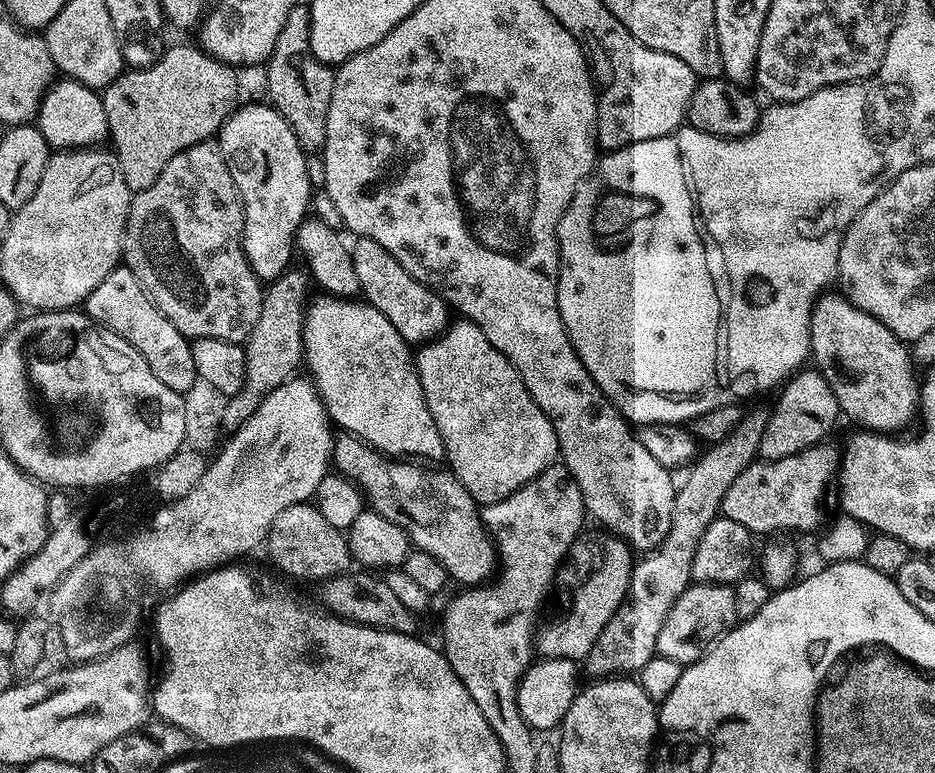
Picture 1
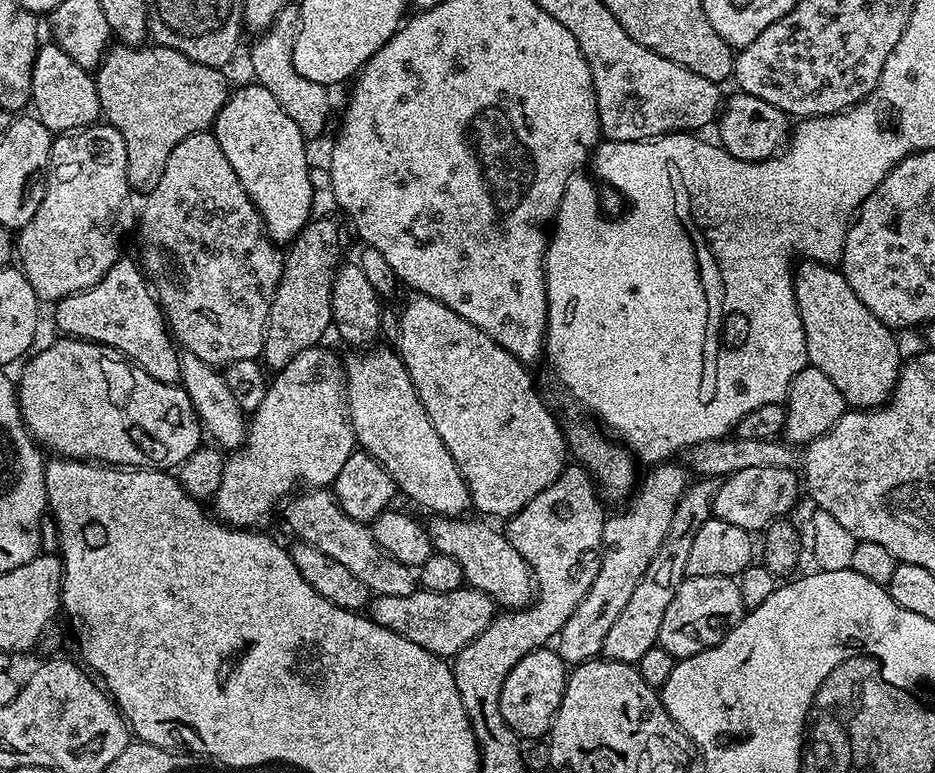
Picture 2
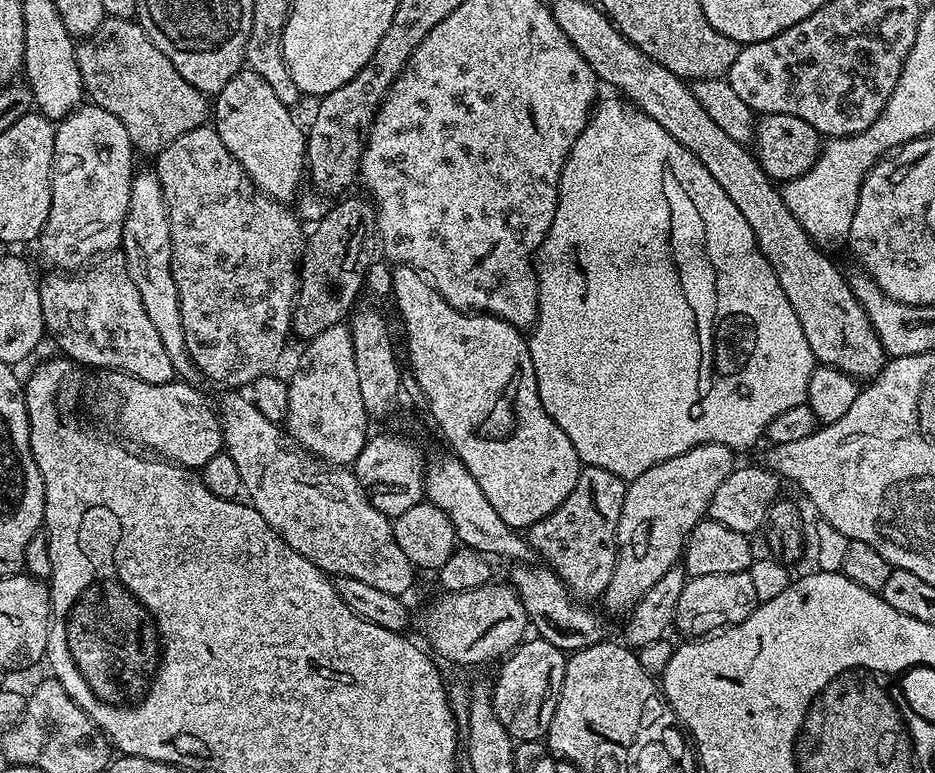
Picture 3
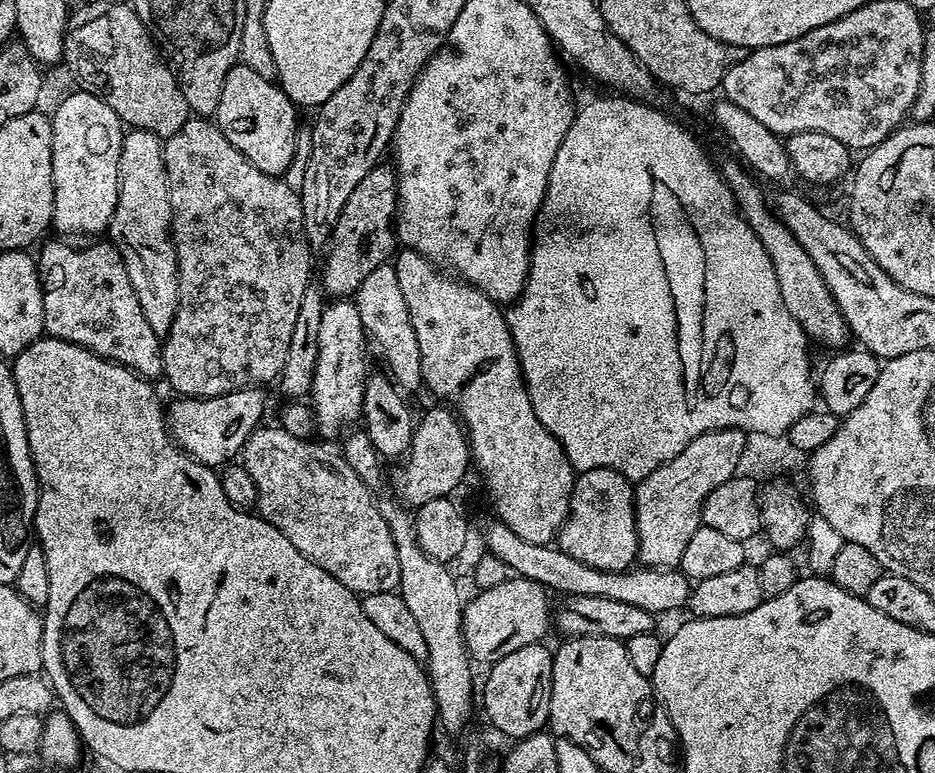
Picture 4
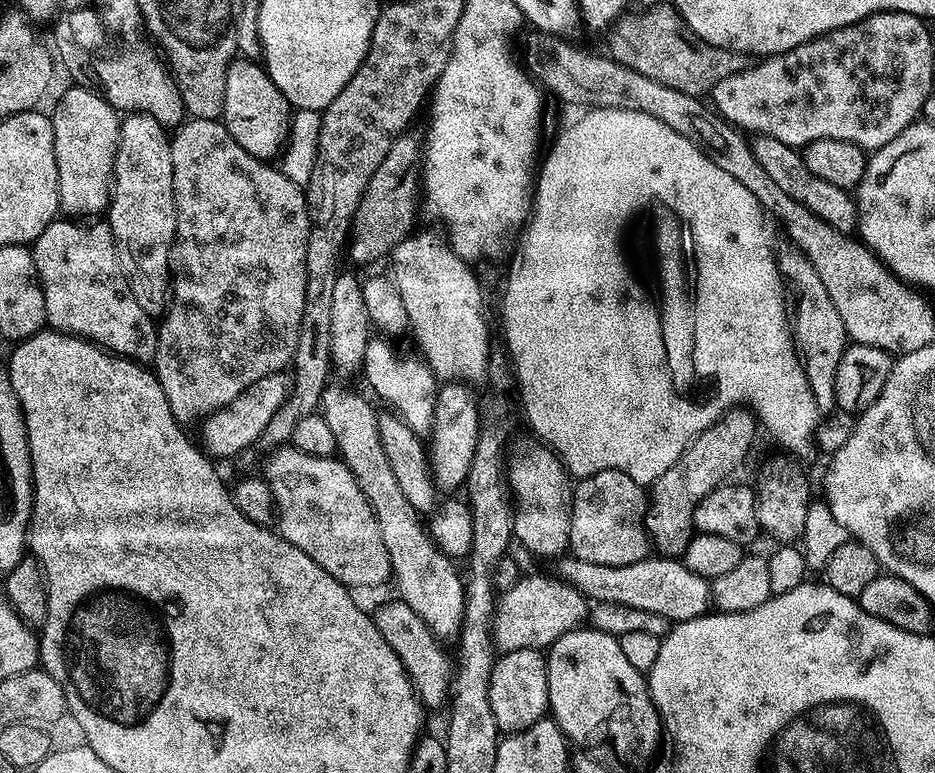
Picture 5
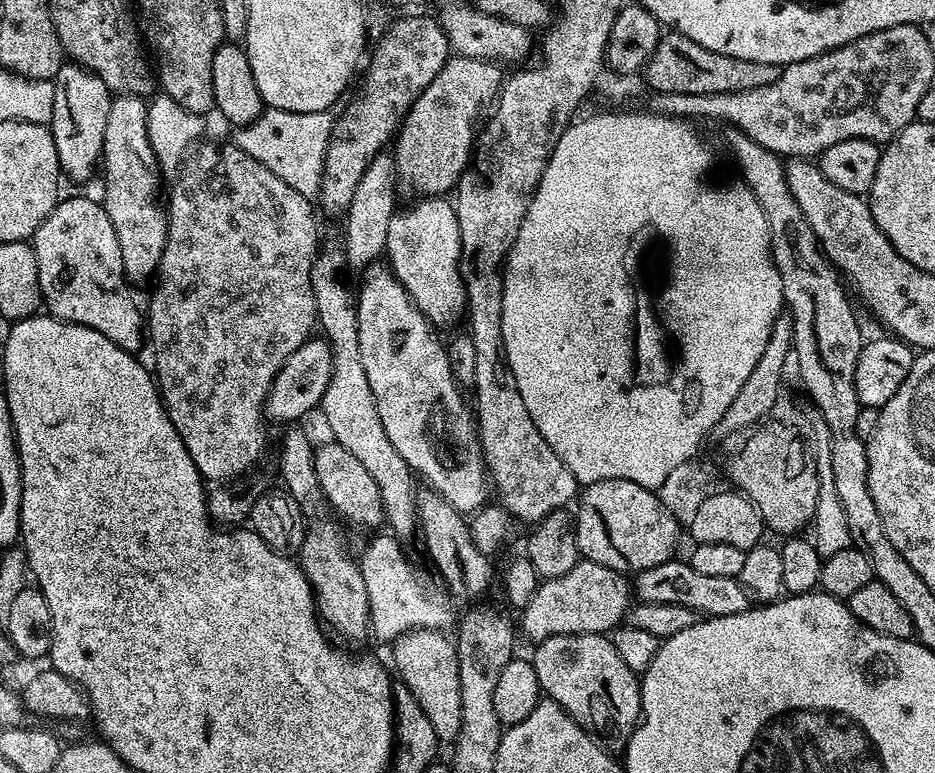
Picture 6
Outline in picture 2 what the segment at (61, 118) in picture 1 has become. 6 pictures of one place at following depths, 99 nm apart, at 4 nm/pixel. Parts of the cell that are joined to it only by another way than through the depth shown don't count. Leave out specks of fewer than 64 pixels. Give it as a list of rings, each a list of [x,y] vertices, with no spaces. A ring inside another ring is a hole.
[[[54,42],[41,43],[36,50],[36,61],[32,71],[31,107],[37,120],[53,134],[67,134],[81,128],[88,128],[101,119],[100,99],[93,73],[78,66],[66,50]]]

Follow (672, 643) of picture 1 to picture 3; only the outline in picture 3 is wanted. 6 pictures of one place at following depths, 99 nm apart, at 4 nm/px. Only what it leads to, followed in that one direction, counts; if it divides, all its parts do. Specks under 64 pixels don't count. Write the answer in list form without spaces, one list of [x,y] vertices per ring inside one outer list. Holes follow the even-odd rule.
[[[748,571],[693,576],[685,583],[682,598],[678,598],[674,628],[675,631],[680,631],[684,638],[704,638],[733,624],[741,624],[759,603],[761,601]]]

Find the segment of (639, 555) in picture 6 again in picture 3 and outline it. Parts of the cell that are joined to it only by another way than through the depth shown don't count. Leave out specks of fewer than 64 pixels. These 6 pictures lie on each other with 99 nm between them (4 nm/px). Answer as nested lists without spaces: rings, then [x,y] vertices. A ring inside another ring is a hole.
[[[581,467],[578,482],[574,490],[570,490],[566,502],[527,529],[526,539],[533,553],[544,559],[541,561],[581,602],[599,601],[614,574],[616,531],[625,487],[625,481],[610,474],[610,470]]]

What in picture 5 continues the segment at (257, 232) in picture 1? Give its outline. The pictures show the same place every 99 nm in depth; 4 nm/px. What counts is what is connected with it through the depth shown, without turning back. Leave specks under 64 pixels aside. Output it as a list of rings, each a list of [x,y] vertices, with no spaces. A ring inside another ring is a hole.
[[[234,58],[230,62],[226,70],[226,102],[222,122],[226,130],[230,130],[230,138],[259,160],[271,161],[281,151],[288,134],[290,105],[278,86],[272,84],[263,63],[252,58]]]

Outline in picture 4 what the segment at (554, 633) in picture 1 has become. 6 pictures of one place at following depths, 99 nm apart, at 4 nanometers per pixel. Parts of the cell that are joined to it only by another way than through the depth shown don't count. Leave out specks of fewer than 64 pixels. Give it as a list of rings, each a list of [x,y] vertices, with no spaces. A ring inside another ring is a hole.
[[[723,428],[702,434],[670,462],[658,466],[634,488],[636,554],[646,568],[679,569],[680,559],[694,530],[702,527],[700,511],[715,488],[735,476],[735,467],[746,443],[740,428]]]

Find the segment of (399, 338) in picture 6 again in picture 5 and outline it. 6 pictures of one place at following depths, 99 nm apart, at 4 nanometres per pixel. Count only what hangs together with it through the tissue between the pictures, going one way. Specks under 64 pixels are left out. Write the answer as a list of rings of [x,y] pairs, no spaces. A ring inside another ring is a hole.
[[[388,338],[369,339],[364,355],[362,371],[370,387],[376,391],[375,399],[389,404],[391,411],[414,435],[427,437],[436,418],[436,390],[438,377],[423,359],[412,356],[399,356],[393,342]]]

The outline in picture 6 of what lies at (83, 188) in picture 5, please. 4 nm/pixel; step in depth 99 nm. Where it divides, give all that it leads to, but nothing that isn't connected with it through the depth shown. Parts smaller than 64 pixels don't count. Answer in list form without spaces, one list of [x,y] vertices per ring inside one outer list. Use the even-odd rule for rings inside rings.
[[[66,62],[54,77],[54,110],[50,127],[54,146],[58,150],[60,171],[72,180],[88,180],[92,171],[97,171],[104,154],[106,138],[106,117],[110,114],[110,106],[114,93],[93,72],[80,64]]]

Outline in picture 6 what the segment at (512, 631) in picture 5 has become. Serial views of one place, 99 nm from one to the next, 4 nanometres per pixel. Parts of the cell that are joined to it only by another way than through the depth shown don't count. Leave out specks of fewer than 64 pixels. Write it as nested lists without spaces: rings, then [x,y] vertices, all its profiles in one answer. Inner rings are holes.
[[[583,558],[576,561],[574,570],[562,578],[550,578],[536,587],[534,598],[522,610],[520,624],[532,642],[551,636],[581,636],[582,634],[611,633],[627,617],[634,592],[627,575],[598,566]]]

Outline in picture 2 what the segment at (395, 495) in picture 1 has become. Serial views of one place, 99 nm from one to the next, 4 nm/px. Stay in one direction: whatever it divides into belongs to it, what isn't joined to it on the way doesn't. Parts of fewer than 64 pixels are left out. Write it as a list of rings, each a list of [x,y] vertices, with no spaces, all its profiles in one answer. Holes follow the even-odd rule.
[[[439,516],[434,520],[427,521],[426,527],[430,538],[432,539],[432,547],[437,552],[453,556],[454,559],[462,566],[464,574],[464,582],[467,587],[477,588],[480,592],[485,592],[491,600],[495,600],[497,605],[504,610],[515,610],[517,608],[526,608],[534,600],[534,577],[530,566],[526,562],[526,558],[522,558],[522,554],[518,554],[518,550],[514,550],[514,546],[510,546],[507,535],[503,531],[500,532],[496,528],[491,528],[489,521],[484,518],[476,518],[480,520],[468,520],[469,518],[461,518],[458,516]]]

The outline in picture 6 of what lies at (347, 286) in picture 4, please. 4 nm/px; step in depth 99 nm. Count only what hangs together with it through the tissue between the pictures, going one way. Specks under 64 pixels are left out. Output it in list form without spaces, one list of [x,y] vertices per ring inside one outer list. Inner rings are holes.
[[[455,54],[449,55],[448,60],[442,66],[442,70],[438,70],[434,82],[430,82],[430,86],[426,86],[426,90],[422,90],[422,94],[410,106],[404,116],[403,123],[400,125],[398,135],[395,137],[394,148],[396,144],[396,152],[394,151],[394,159],[398,173],[398,184],[401,189],[412,188],[413,197],[416,198],[427,198],[430,196],[443,197],[445,194],[451,193],[453,189],[455,189],[461,176],[469,171],[470,161],[474,156],[474,148],[472,152],[472,139],[476,136],[476,119],[479,118],[480,111],[484,108],[484,103],[486,103],[487,100],[489,100],[489,102],[495,101],[502,87],[502,75],[500,76],[500,71],[502,71],[501,65],[491,60],[475,60],[474,58],[466,58],[465,56],[457,56]]]

